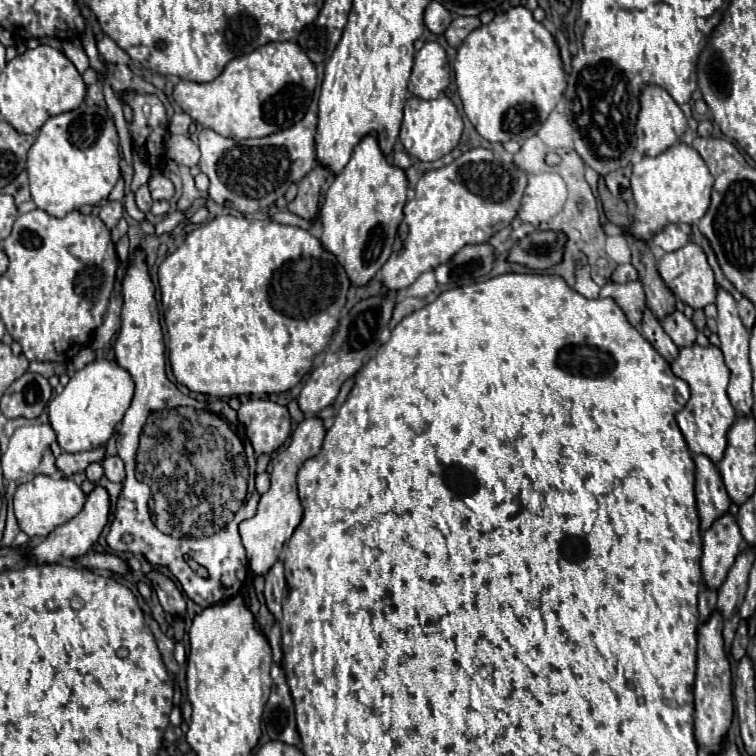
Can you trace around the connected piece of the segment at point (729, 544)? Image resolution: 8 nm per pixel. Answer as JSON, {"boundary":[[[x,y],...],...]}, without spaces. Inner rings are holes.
{"boundary":[[[732,513],[718,517],[710,529],[704,531],[704,553],[702,553],[702,575],[708,587],[718,589],[726,579],[736,555],[742,549],[742,535],[738,521]]]}

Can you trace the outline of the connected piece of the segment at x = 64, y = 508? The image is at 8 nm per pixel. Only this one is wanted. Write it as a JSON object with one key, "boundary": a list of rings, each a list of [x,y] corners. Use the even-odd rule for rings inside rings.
{"boundary":[[[36,475],[32,481],[22,483],[16,493],[14,493],[14,513],[18,519],[20,529],[32,537],[46,537],[50,531],[54,531],[58,525],[70,521],[72,517],[76,517],[82,507],[84,507],[86,495],[82,493],[82,489],[68,477],[48,477],[48,475]]]}

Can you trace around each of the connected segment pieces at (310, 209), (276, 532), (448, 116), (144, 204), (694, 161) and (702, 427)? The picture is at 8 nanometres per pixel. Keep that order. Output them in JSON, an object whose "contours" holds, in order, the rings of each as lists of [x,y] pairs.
{"contours":[[[[316,163],[314,169],[298,183],[298,195],[292,203],[288,203],[288,211],[304,217],[304,219],[312,219],[312,215],[316,215],[318,211],[318,199],[320,199],[320,187],[322,183],[328,179],[330,171]]],[[[306,417],[298,423],[298,427],[292,433],[290,445],[286,449],[278,451],[276,457],[272,459],[272,473],[270,473],[272,485],[260,497],[256,515],[252,519],[246,519],[240,523],[240,537],[242,537],[244,549],[248,553],[250,569],[256,575],[264,575],[278,561],[282,545],[288,543],[288,539],[292,537],[294,529],[298,527],[298,523],[302,519],[302,505],[300,505],[298,489],[296,489],[296,473],[306,459],[316,457],[320,453],[324,435],[326,435],[326,427],[320,417]]],[[[442,95],[438,99],[430,99],[430,101],[420,99],[420,97],[410,97],[404,105],[400,141],[412,157],[416,157],[420,161],[436,161],[458,145],[462,129],[464,129],[462,117],[446,95]]],[[[144,183],[138,191],[136,191],[136,205],[140,207],[140,211],[148,213],[150,207],[152,207],[152,197],[150,197],[150,191],[148,191],[148,183]]],[[[682,141],[658,153],[656,157],[644,155],[642,161],[636,163],[632,169],[630,187],[636,201],[636,211],[632,217],[632,225],[626,231],[638,239],[648,241],[648,235],[652,235],[652,231],[660,231],[664,223],[692,225],[700,221],[710,205],[712,185],[714,177],[700,153]]],[[[694,343],[692,347],[680,347],[678,357],[672,361],[672,373],[684,379],[692,391],[692,397],[686,403],[686,407],[676,415],[688,449],[692,453],[708,455],[714,463],[718,463],[726,449],[726,433],[730,425],[736,421],[736,411],[726,395],[730,369],[724,363],[720,347],[700,347],[698,343]]]]}

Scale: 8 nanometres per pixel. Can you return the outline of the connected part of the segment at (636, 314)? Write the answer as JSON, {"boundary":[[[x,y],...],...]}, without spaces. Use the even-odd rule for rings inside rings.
{"boundary":[[[628,281],[628,283],[606,283],[600,289],[600,297],[612,297],[620,309],[626,313],[628,321],[640,329],[642,323],[642,311],[646,309],[646,299],[644,299],[644,289],[640,281]]]}

